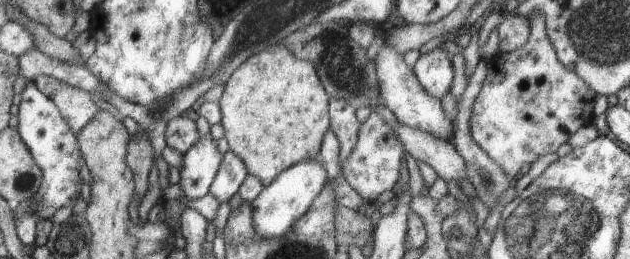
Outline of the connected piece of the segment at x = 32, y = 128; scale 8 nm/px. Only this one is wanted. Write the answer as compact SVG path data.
M34 80L27 82L21 96L23 99L19 105L19 125L16 129L33 159L43 171L41 187L35 197L39 209L35 213L40 220L49 220L61 207L72 208L81 197L84 182L79 177L81 167L79 162L83 159L83 155L79 149L77 134L73 133L73 129L67 125L57 105L45 93L41 93L41 89L37 89Z

